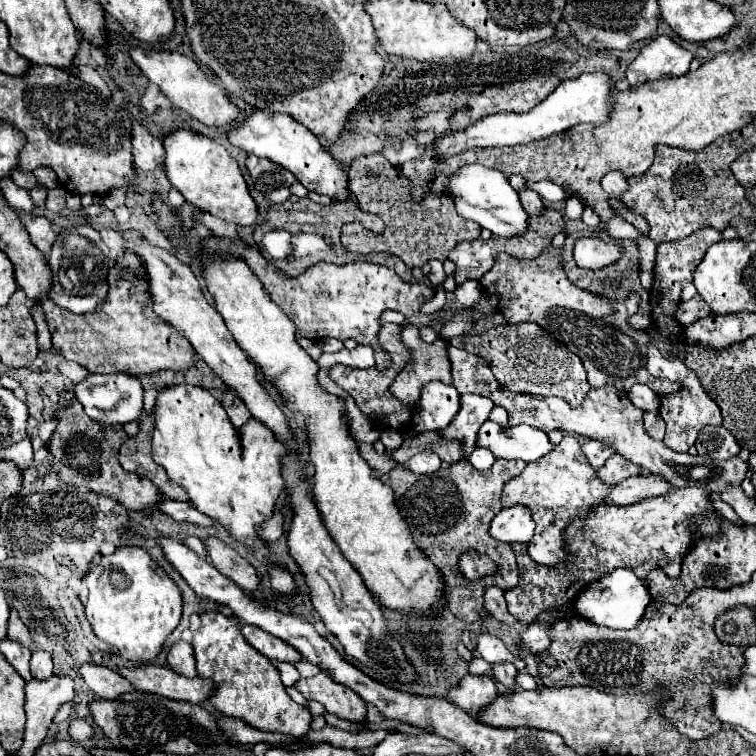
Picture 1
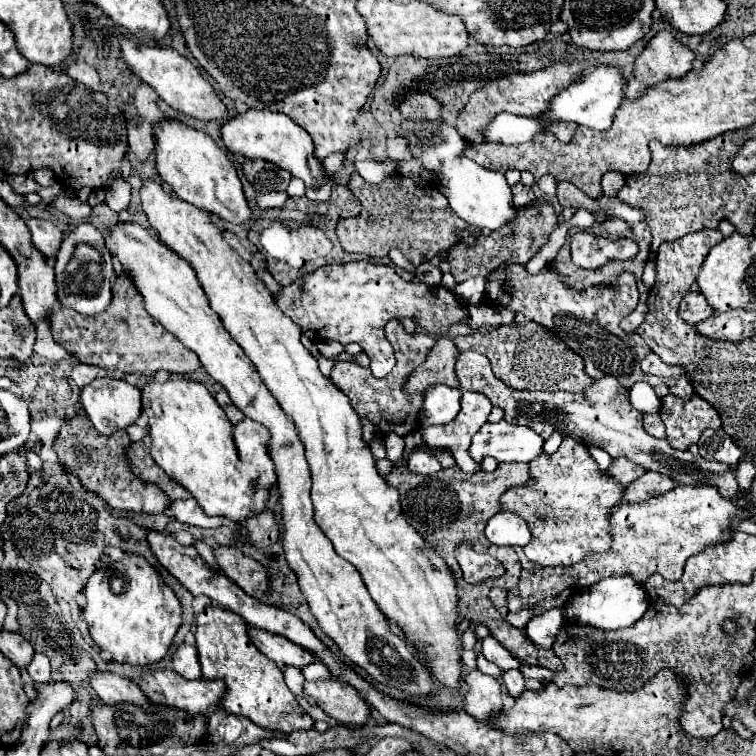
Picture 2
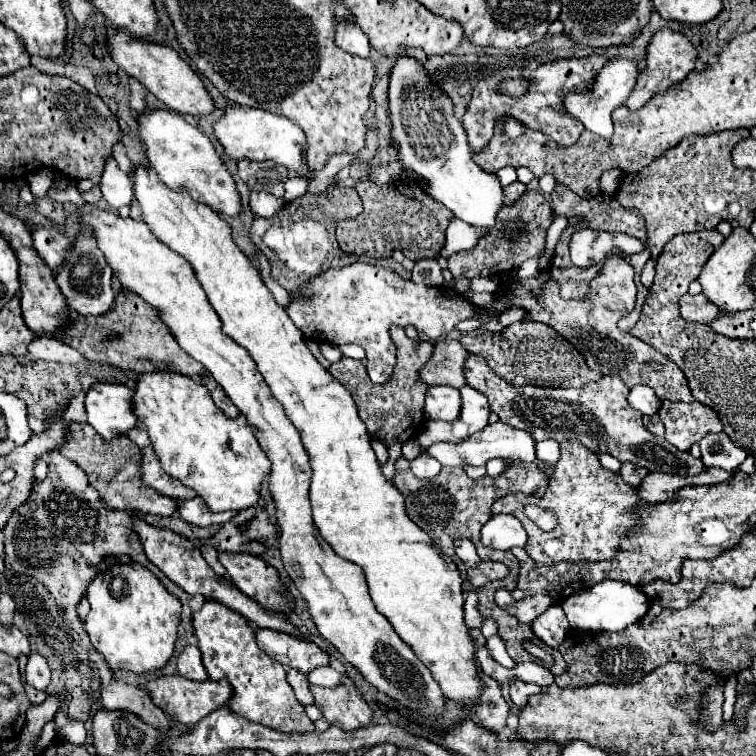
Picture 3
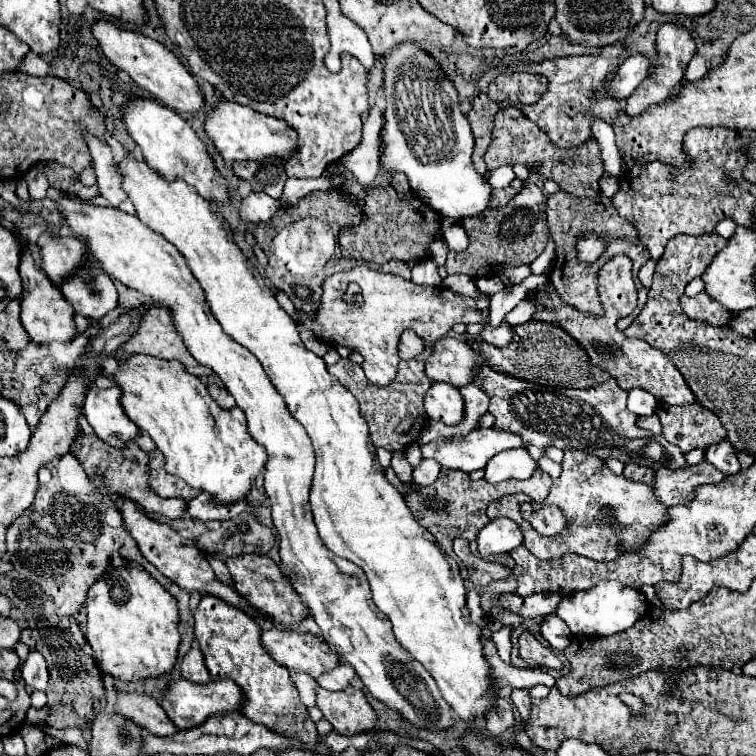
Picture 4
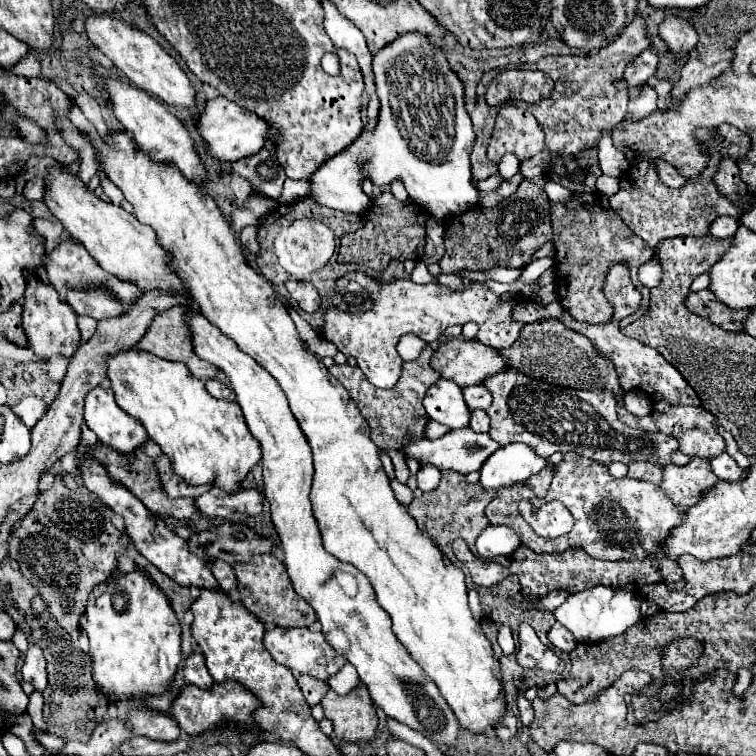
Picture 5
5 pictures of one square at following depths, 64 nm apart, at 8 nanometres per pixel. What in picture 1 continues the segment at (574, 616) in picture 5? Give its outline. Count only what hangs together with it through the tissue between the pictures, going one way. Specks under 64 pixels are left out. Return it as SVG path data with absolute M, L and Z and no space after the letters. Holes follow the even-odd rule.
M616 570L616 572L608 572L608 576L586 586L578 594L576 604L572 604L572 608L578 618L584 618L592 624L614 628L614 630L632 630L638 624L638 620L644 616L648 604L650 604L650 596L648 596L646 582L632 576L632 572L628 570Z

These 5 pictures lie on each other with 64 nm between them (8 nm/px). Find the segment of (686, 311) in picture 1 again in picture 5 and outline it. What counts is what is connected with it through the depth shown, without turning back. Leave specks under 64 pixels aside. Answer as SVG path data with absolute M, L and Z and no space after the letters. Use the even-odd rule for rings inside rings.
M710 290L692 292L686 304L688 308L692 308L692 312L708 318L712 324L728 332L744 332L744 320L750 314L750 308L742 308L742 310L728 308Z

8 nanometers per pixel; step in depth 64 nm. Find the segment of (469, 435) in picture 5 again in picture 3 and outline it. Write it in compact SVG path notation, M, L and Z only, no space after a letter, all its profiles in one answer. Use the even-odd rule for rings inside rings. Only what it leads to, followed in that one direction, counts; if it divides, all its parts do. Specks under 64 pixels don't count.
M488 424L484 430L472 434L468 440L460 442L460 444L452 444L452 442L438 442L432 444L428 450L428 454L432 454L442 466L484 466L488 460L496 458L496 456L506 456L508 460L516 460L516 462L536 462L536 442L532 440L532 436L524 430L516 430L510 424Z

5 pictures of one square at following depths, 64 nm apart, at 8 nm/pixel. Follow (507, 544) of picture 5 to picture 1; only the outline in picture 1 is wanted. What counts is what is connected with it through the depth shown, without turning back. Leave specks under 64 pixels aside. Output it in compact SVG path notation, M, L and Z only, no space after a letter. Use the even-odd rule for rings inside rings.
M502 508L498 516L490 524L490 536L494 540L506 542L506 544L528 544L534 534L534 524L532 524L532 514L528 508Z

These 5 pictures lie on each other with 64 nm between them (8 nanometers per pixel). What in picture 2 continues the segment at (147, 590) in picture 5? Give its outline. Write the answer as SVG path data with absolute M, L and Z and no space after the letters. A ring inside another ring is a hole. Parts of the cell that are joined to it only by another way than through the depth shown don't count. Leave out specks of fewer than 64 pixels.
M126 554L124 560L110 562L110 564L104 564L102 568L98 568L86 584L86 598L88 598L88 606L84 612L84 620L88 624L90 636L98 648L102 648L104 652L110 654L112 662L126 662L132 666L150 666L150 664L160 662L168 654L170 644L182 624L180 600L174 596L170 586L162 580L162 576L156 572L156 568L152 568L142 556L136 556L136 554ZM114 578L124 580L120 594L116 594L112 590Z

